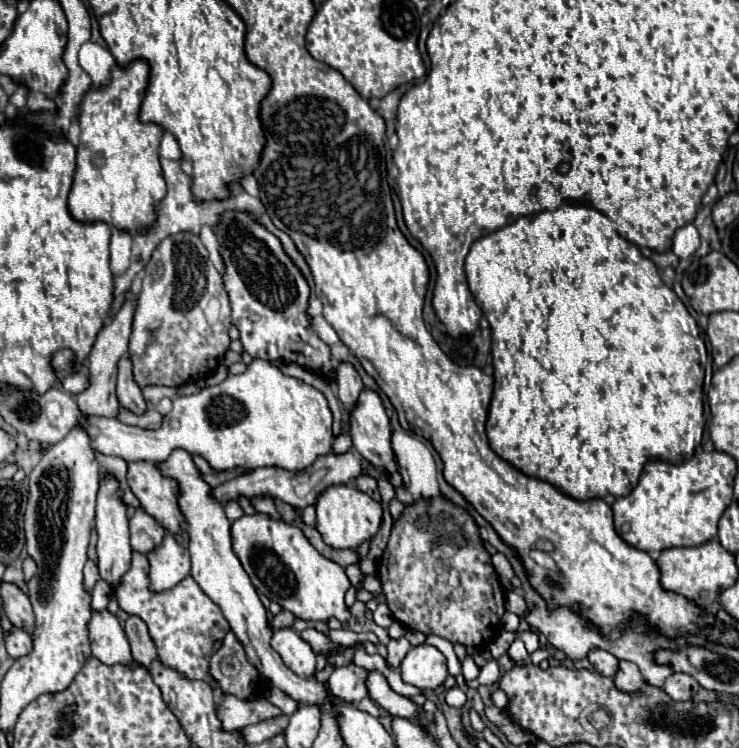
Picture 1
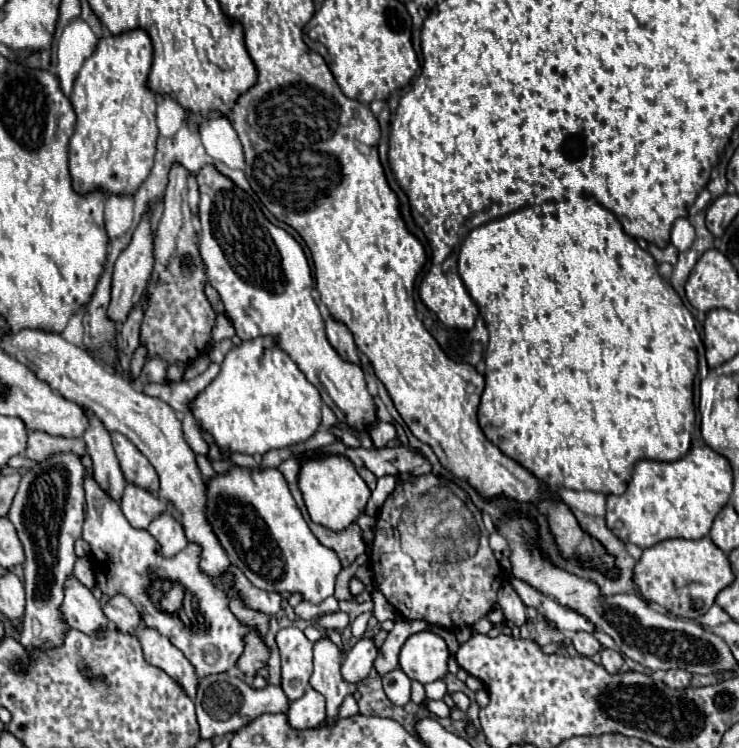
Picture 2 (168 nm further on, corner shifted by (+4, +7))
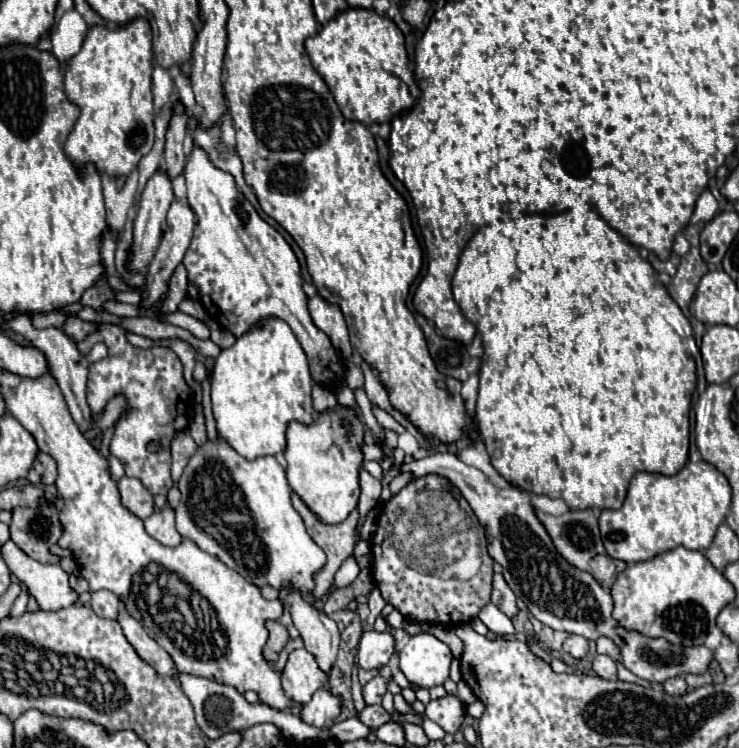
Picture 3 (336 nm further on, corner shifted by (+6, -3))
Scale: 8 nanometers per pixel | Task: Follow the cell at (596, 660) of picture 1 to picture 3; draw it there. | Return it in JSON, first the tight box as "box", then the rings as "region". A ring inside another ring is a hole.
{"box":[563,635,589,659],"region":[[[569,635],[563,643],[563,651],[573,655],[575,659],[583,659],[589,651],[589,643],[585,637],[579,637],[579,635]]]}

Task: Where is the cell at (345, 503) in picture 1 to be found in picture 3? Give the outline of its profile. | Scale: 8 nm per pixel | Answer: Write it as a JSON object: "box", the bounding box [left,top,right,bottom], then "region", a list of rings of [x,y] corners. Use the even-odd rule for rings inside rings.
{"box":[287,405,365,525],"region":[[[337,405],[321,413],[311,425],[293,421],[287,429],[287,481],[303,503],[321,519],[321,523],[337,525],[357,509],[359,501],[359,469],[361,445],[365,441],[365,425],[361,415]]]}

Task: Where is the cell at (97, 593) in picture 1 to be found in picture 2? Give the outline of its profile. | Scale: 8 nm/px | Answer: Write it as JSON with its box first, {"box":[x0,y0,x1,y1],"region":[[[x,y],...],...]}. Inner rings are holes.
{"box":[73,557,95,589],"region":[[[79,557],[75,563],[73,575],[75,575],[83,585],[87,585],[89,589],[93,589],[93,587],[95,587],[95,575],[93,575],[91,561],[89,561],[89,559]]]}

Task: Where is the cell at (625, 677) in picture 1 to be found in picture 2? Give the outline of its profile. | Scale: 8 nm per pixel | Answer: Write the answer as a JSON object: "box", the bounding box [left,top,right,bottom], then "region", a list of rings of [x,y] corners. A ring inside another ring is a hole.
{"box":[601,649,623,673],"region":[[[601,649],[601,665],[609,673],[619,673],[623,669],[623,657],[615,649]]]}

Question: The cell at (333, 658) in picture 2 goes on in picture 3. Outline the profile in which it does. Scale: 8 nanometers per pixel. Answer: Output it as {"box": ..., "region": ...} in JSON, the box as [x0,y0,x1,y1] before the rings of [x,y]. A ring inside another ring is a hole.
{"box":[281,589,339,675],"region":[[[283,589],[281,599],[289,605],[293,623],[305,641],[305,649],[317,659],[321,671],[325,671],[325,675],[331,675],[339,649],[337,623],[325,613],[313,609],[299,591]]]}

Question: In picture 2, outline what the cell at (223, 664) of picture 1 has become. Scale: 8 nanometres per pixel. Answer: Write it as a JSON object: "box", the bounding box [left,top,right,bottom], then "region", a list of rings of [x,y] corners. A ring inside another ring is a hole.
{"box":[239,629,271,675],"region":[[[255,629],[255,631],[251,631],[251,633],[247,635],[245,651],[243,651],[243,657],[239,659],[239,667],[241,667],[241,671],[245,671],[247,675],[255,675],[261,667],[267,665],[269,655],[271,655],[269,645],[267,645],[265,639],[261,637],[261,633]]]}

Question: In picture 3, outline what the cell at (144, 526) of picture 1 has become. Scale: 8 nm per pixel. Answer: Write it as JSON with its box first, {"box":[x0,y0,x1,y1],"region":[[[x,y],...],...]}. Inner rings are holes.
{"box":[119,477,155,519],"region":[[[123,477],[123,479],[119,481],[119,493],[121,493],[123,505],[125,505],[133,515],[137,515],[139,519],[147,519],[147,517],[155,511],[153,495],[143,487],[143,483],[141,483],[139,479]]]}

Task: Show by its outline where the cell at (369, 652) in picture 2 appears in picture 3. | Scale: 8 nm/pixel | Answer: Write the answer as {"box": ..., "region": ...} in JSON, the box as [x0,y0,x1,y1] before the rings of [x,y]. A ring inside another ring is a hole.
{"box":[357,631,395,669],"region":[[[367,631],[363,633],[357,649],[357,663],[361,669],[379,669],[389,663],[393,651],[395,643],[389,633]]]}

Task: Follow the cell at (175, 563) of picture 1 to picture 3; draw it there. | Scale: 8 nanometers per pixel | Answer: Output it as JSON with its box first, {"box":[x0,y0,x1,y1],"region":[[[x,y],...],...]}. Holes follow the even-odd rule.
{"box":[145,507,183,547],"region":[[[165,507],[163,511],[155,511],[151,517],[147,517],[145,531],[167,547],[177,547],[177,543],[181,543],[181,539],[183,539],[181,535],[177,535],[175,513],[169,507]]]}

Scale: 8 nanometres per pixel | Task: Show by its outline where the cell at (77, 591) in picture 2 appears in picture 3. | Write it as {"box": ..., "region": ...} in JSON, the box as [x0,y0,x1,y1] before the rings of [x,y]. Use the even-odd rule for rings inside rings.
{"box":[1,539,79,611],"region":[[[11,539],[1,547],[9,571],[27,587],[29,595],[35,597],[39,609],[43,611],[61,611],[77,603],[79,595],[69,585],[69,575],[59,565],[43,565],[35,559],[29,559]]]}

